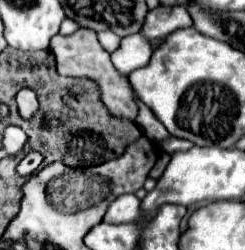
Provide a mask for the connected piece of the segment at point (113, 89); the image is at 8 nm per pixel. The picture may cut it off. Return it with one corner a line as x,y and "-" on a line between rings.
79,28
69,36
53,36
51,38
51,50
55,52
57,58
57,72
59,76
67,76
67,78
89,78
93,80
99,90
101,90
101,98
103,104
109,108
109,112
117,118
127,118
127,120
135,120
137,118
137,104
133,100
133,90
127,84
127,76
119,76
109,60
109,52
103,50
103,46
97,40
97,32
89,30
89,28

